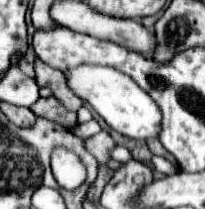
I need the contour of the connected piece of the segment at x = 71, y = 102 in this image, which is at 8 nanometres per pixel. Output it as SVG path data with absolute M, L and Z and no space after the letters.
M36 58L34 62L34 70L36 70L36 84L38 86L48 86L52 92L54 92L54 98L58 98L68 110L80 110L80 106L84 104L82 98L78 98L70 86L68 86L68 80L64 78L64 74L56 68L50 68L46 66L40 58Z

